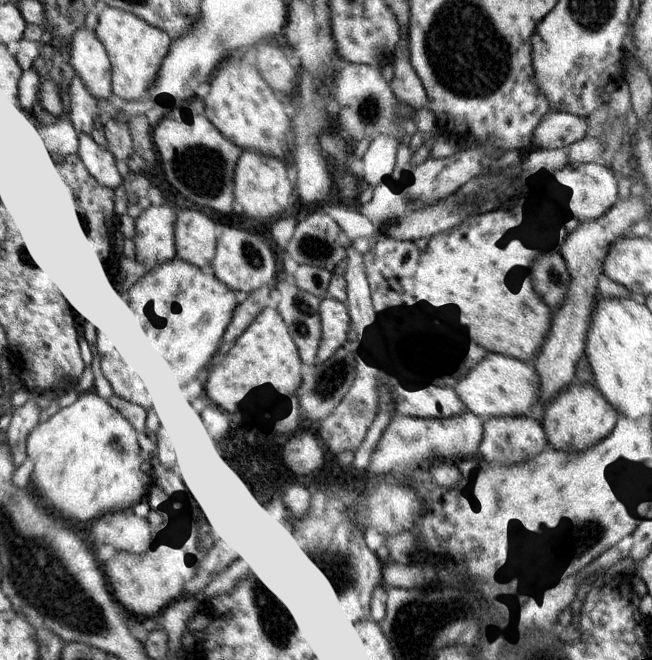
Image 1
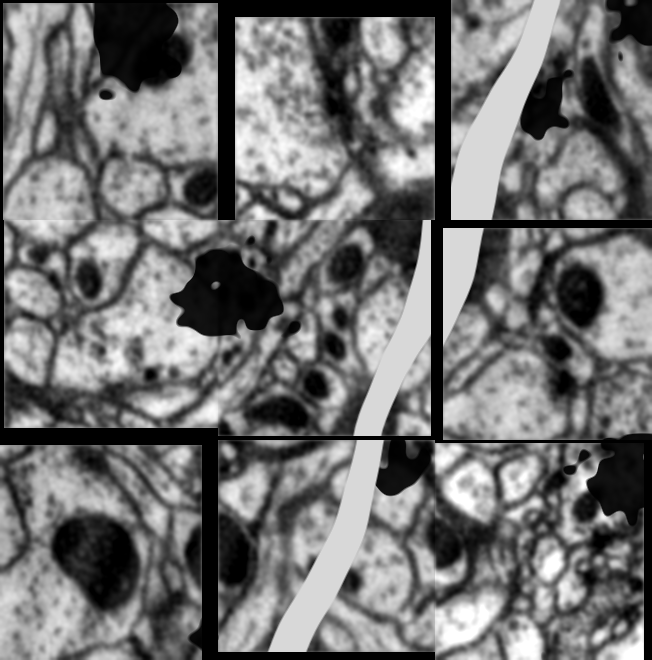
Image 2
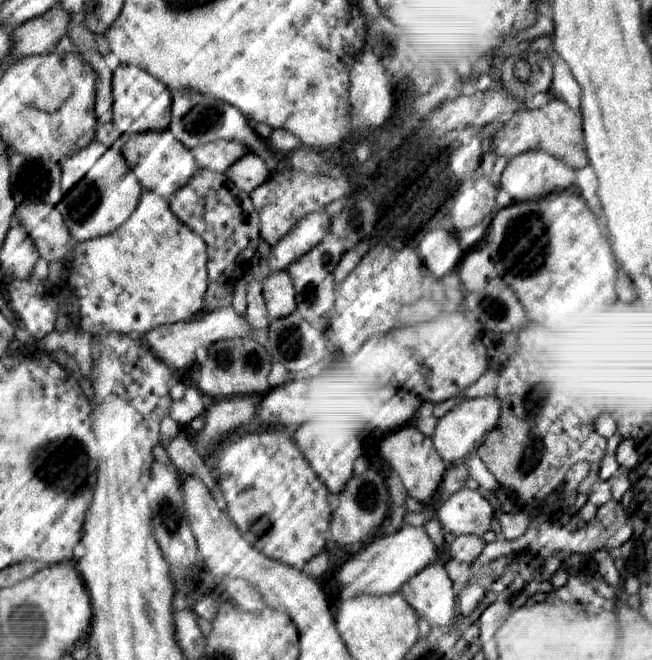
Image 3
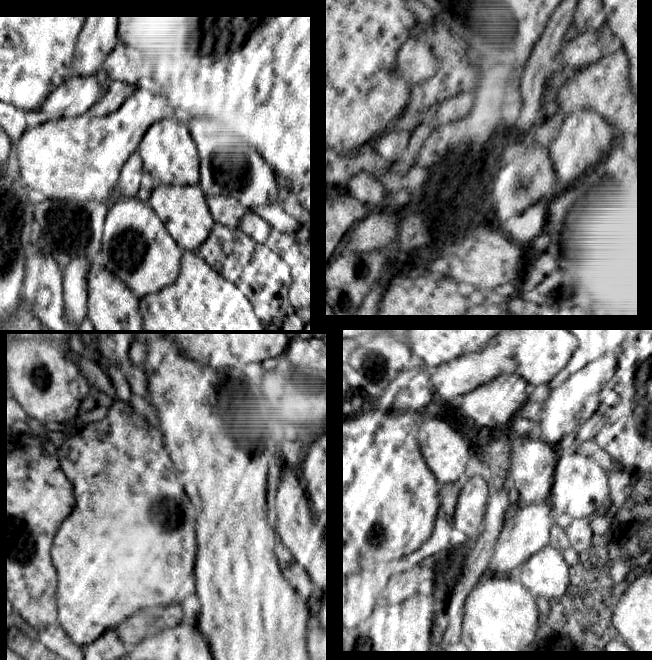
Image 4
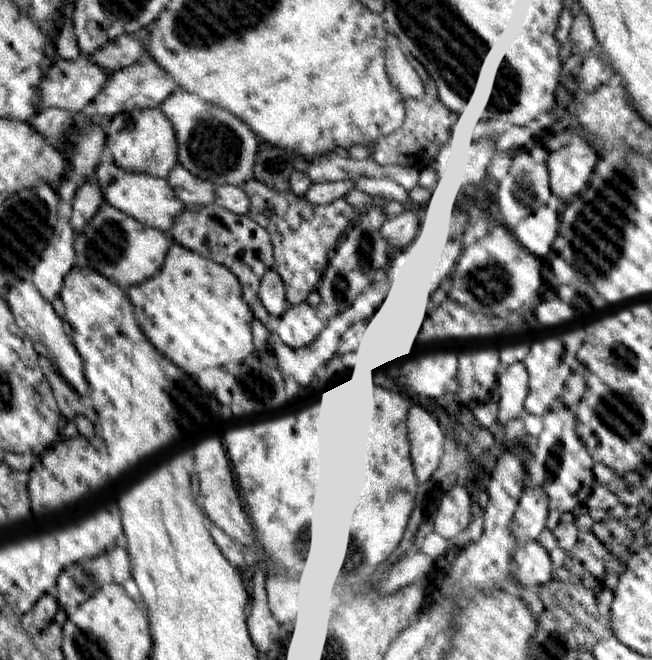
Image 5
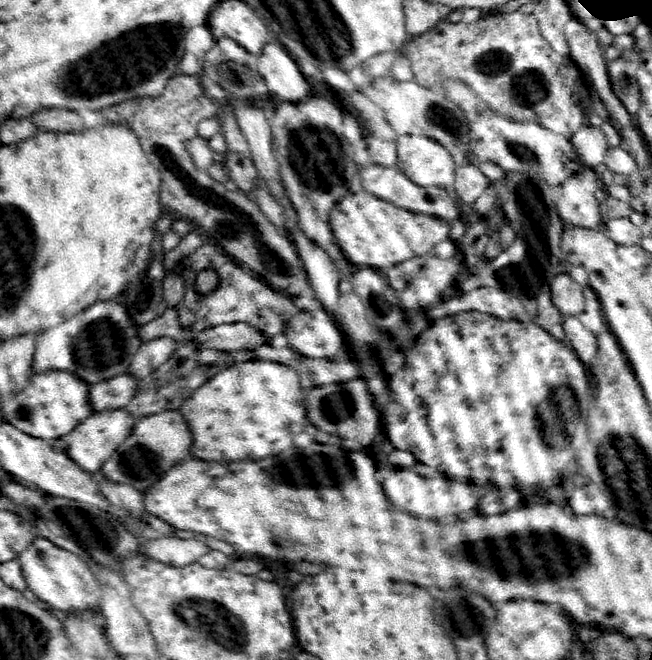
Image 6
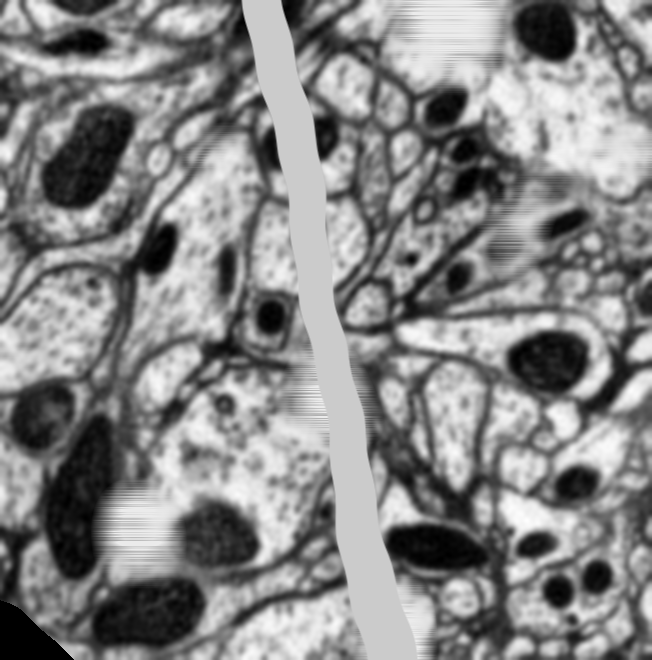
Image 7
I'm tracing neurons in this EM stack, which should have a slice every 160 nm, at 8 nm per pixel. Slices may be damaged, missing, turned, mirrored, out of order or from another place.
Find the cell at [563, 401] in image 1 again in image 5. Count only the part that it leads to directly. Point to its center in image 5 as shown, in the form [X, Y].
[143, 141]

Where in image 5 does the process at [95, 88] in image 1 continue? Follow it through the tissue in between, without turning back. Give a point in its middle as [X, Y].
[532, 566]

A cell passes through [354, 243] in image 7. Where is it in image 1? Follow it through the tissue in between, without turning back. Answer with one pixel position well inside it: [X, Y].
[468, 280]

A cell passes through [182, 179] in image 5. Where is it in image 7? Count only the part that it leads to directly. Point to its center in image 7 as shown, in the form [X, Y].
[394, 111]

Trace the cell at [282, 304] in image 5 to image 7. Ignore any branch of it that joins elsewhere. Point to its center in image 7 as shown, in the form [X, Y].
[403, 193]

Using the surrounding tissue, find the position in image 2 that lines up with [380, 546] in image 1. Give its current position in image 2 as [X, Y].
[345, 139]

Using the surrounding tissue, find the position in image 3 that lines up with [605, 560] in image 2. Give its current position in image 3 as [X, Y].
[518, 536]

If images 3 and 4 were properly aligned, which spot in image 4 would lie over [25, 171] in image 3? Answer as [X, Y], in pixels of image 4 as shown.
[68, 233]

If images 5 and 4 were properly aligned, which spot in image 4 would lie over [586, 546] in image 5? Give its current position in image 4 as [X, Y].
[607, 542]

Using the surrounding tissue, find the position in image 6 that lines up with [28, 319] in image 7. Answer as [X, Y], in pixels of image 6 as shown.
[366, 655]

